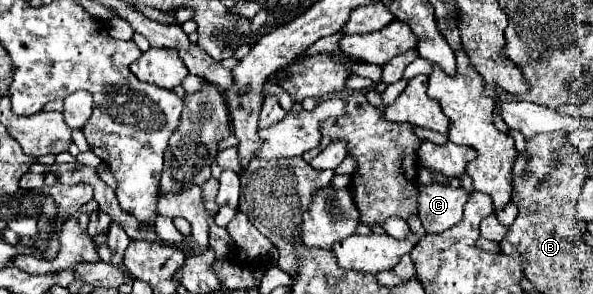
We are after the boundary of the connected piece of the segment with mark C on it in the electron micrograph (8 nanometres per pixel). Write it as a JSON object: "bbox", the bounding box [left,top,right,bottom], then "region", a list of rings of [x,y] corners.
{"bbox":[418,183,468,235],"region":[[[430,183],[418,187],[418,217],[426,233],[438,235],[454,227],[462,219],[462,209],[468,201],[468,193],[458,187]]]}

